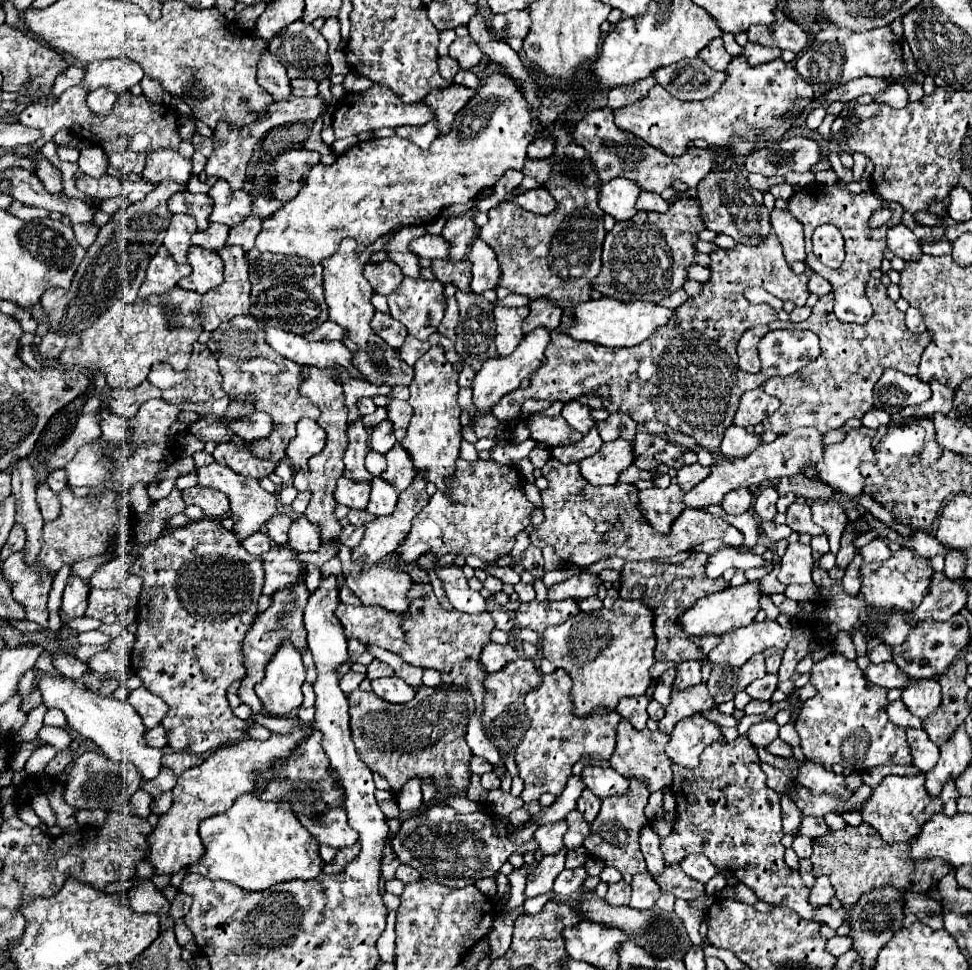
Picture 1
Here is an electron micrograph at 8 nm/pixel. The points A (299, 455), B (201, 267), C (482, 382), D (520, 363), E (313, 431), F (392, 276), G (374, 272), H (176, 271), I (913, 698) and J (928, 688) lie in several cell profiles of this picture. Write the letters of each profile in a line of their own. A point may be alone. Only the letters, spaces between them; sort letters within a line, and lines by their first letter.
A E
B
C D
F G
H
I J

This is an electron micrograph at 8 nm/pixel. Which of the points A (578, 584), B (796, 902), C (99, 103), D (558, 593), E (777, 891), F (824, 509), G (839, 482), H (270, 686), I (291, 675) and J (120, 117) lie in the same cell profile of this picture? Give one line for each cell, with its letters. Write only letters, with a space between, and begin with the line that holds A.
A D
B E
C
F
G
H I
J

